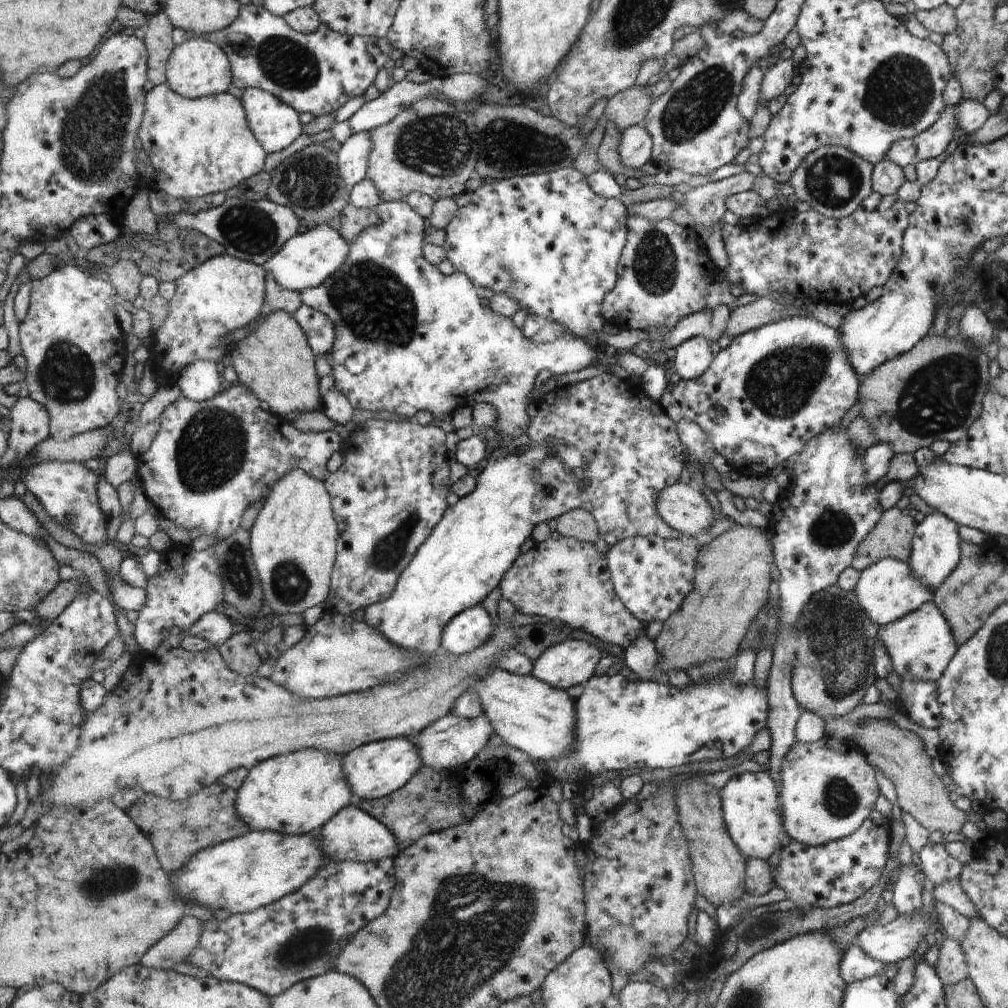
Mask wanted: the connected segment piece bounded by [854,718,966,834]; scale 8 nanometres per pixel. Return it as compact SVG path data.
M864 719L863 725L857 729L854 742L866 751L869 761L873 763L884 778L888 778L895 786L897 804L902 812L911 814L924 828L942 832L958 832L966 820L966 814L960 812L948 798L948 790L940 782L940 778L932 770L930 756L924 750L920 737L898 727L890 719Z

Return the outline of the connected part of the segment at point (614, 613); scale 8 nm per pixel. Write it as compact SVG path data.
M550 537L546 541L532 543L522 558L514 561L514 570L502 577L502 597L511 602L516 611L528 616L544 616L553 621L560 621L575 632L576 637L584 636L599 642L610 642L614 646L628 646L628 634L630 642L634 642L642 634L640 622L628 612L625 603L618 598L616 588L613 586L612 571L608 570L608 559L604 558L593 543L579 541L572 537Z

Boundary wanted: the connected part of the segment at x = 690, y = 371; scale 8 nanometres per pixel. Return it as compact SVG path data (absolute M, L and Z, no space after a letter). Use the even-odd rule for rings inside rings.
M692 337L679 344L672 360L682 379L697 379L704 375L712 362L711 341L706 337Z

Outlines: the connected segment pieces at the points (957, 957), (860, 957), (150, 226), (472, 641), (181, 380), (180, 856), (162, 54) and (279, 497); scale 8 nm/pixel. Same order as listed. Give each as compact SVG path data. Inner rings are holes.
M956 939L939 940L939 959L934 967L943 984L954 984L969 976L963 950Z
M860 945L848 947L841 961L841 977L846 984L852 984L877 974L882 974L886 964L882 961L873 959Z
M142 190L124 208L124 218L120 222L133 233L154 235L157 229L157 218L149 205L149 191Z
M484 607L463 610L444 627L440 650L453 655L473 653L493 637L493 628Z
M194 361L182 369L176 378L182 397L202 402L222 391L226 384L216 365L212 361Z
M216 782L181 801L144 793L129 808L128 815L151 839L162 866L176 873L202 849L244 836L250 831L250 826L237 814L236 800L237 791Z
M166 13L150 16L148 24L144 26L144 42L149 47L149 79L153 85L166 83L168 71L166 62L172 56L174 42L172 42L172 24Z
M302 469L286 473L274 484L249 534L266 602L276 615L302 614L326 600L340 531L334 522L332 496L323 481Z

